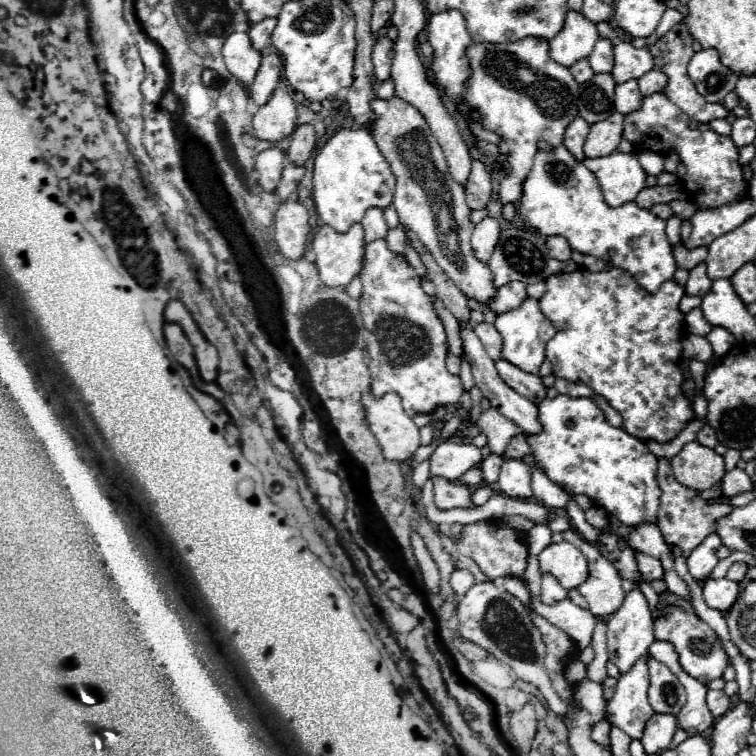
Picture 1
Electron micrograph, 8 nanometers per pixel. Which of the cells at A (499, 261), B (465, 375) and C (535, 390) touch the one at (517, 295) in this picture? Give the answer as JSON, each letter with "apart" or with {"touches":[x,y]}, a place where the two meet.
{"A":{"touches":[512,281]},"B":"apart","C":"apart"}

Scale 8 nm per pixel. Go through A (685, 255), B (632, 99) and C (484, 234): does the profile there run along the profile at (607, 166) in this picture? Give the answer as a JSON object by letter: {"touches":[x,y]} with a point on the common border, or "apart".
{"A":"apart","B":"apart","C":"apart"}

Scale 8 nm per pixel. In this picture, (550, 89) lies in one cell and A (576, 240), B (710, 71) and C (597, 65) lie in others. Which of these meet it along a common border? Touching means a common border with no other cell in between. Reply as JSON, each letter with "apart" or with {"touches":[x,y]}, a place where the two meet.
{"A":{"touches":[532,163]},"B":"apart","C":"apart"}

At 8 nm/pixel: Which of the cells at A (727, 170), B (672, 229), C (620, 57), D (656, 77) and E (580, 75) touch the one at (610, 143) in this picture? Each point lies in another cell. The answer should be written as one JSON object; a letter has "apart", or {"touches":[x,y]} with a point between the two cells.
{"A":{"touches":[622,127]},"B":"apart","C":"apart","D":"apart","E":"apart"}

